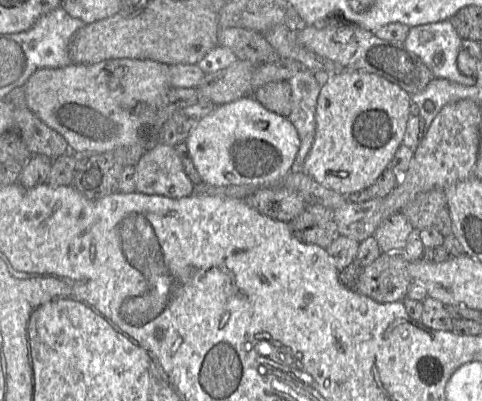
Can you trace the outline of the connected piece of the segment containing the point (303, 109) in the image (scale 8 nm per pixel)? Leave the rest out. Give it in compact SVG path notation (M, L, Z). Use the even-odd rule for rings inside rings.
M300 70L288 80L291 87L291 113L287 117L296 128L300 147L290 172L303 172L305 159L312 147L316 132L315 110L321 86L314 73Z

